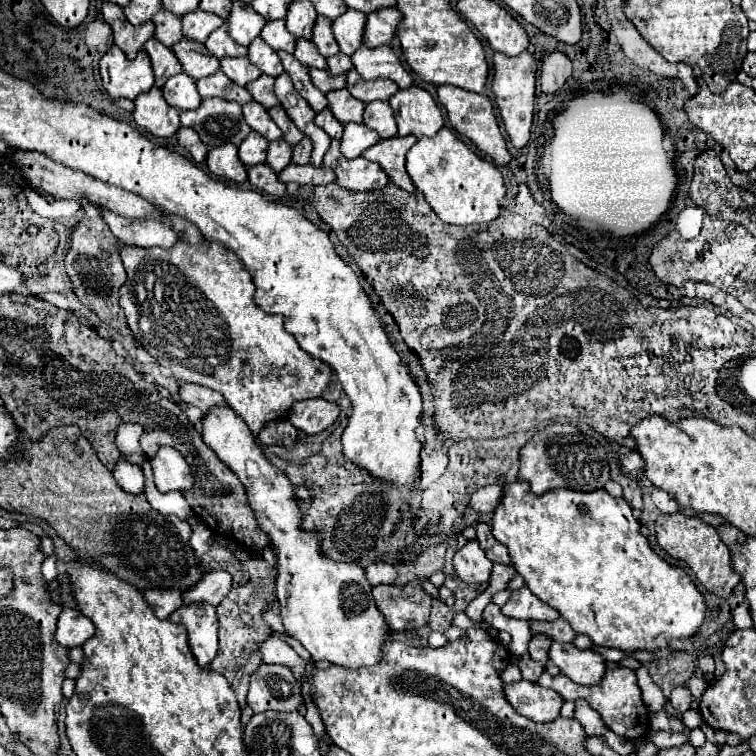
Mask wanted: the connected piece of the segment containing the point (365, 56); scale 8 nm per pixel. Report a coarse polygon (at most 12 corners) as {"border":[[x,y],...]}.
{"border":[[362,45],[352,55],[364,79],[392,79],[400,89],[414,85],[390,45]]}

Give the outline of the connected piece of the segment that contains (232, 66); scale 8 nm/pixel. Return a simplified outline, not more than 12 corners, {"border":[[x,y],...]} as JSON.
{"border":[[222,57],[220,71],[238,85],[262,75],[246,57]]}

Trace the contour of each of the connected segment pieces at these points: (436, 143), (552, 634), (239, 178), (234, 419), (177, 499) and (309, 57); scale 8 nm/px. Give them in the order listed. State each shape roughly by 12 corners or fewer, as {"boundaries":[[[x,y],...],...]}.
{"boundaries":[[[448,127],[406,155],[444,223],[490,223],[506,193],[494,163]],[[566,619],[550,623],[530,621],[532,633],[544,633],[554,641],[572,643],[576,631]],[[236,145],[208,151],[206,165],[218,179],[244,183],[246,165]],[[230,405],[202,441],[242,479],[278,557],[288,633],[312,659],[376,665],[388,625],[364,569],[300,529],[288,477]],[[149,460],[141,464],[144,495],[162,515],[188,519],[192,513],[182,493],[162,495]],[[298,39],[296,59],[308,67],[326,69],[326,59],[308,39]]]}

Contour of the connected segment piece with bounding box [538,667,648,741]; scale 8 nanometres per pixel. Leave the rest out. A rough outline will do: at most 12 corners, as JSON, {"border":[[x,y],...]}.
{"border":[[632,669],[584,687],[566,675],[538,685],[566,701],[586,699],[604,725],[630,741],[648,733],[648,709]]}

